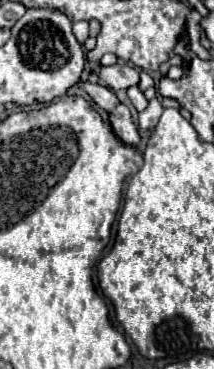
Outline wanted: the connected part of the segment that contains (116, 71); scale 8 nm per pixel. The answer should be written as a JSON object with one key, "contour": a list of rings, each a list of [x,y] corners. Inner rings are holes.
{"contour":[[[116,64],[102,68],[100,78],[112,88],[112,90],[128,90],[130,86],[138,86],[140,82],[140,72],[134,66],[126,64]]]}

